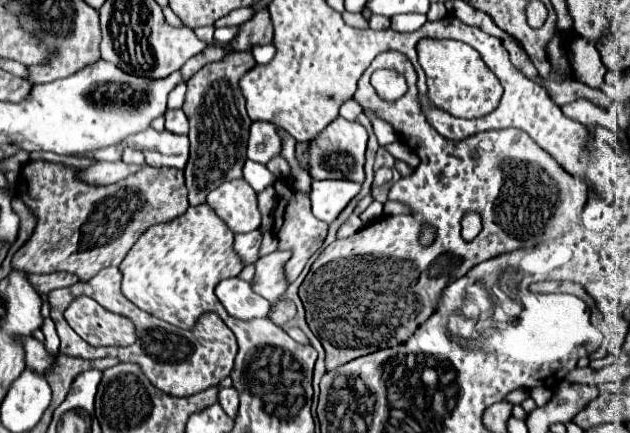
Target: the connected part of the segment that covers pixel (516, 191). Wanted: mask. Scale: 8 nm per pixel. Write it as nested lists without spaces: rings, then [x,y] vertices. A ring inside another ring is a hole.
[[[387,51],[387,53],[381,53],[365,69],[365,73],[361,75],[361,81],[357,83],[357,91],[353,95],[353,99],[363,109],[371,109],[383,121],[391,123],[399,141],[409,145],[419,155],[421,163],[413,171],[411,177],[399,179],[389,191],[389,199],[399,199],[411,205],[413,215],[379,217],[377,221],[359,229],[355,235],[333,241],[329,247],[325,247],[319,253],[309,275],[299,287],[299,295],[307,309],[307,323],[325,347],[325,353],[327,353],[325,365],[329,371],[357,357],[375,353],[379,349],[395,347],[407,341],[419,329],[419,325],[427,321],[429,315],[435,311],[437,303],[441,301],[443,289],[451,285],[451,281],[465,277],[469,269],[473,269],[475,265],[500,255],[501,266],[515,266],[527,249],[535,253],[535,245],[565,235],[573,219],[583,211],[589,191],[591,191],[591,185],[585,179],[567,173],[545,149],[541,149],[527,133],[519,129],[485,131],[485,133],[473,135],[467,141],[441,139],[421,110],[416,81],[415,69],[407,61],[407,57],[399,51]],[[375,69],[393,69],[401,73],[407,79],[407,93],[399,101],[383,101],[369,83],[369,77]],[[467,211],[475,211],[483,219],[481,233],[469,243],[463,241],[461,225],[459,225],[463,213]],[[421,225],[433,225],[437,229],[437,239],[429,247],[423,247],[419,243]]]

